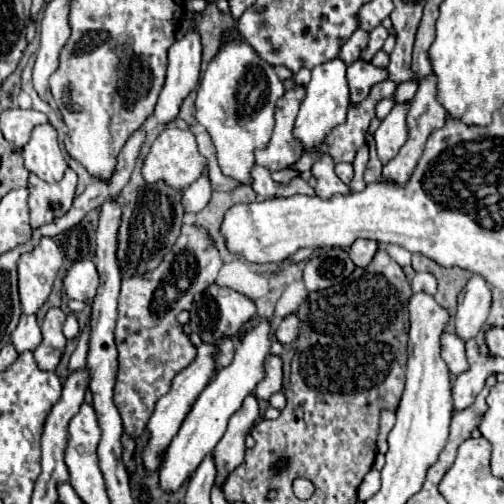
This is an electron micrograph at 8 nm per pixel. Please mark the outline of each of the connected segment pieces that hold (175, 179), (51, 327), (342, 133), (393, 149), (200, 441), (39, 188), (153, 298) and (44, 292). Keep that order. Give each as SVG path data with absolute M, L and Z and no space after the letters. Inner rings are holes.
M168 126L162 130L142 166L142 176L146 182L152 184L162 180L166 186L176 186L176 190L196 182L202 176L202 172L204 172L204 156L196 148L194 134L190 130L180 130L176 126Z
M50 308L42 322L42 344L34 350L34 360L40 370L54 372L64 350L66 350L66 338L62 334L62 324L66 320L66 314L60 308Z
M384 80L370 90L366 100L362 100L360 104L350 104L346 122L332 128L332 132L324 140L324 144L328 146L328 154L336 162L354 160L356 152L366 144L366 130L370 120L376 116L376 104L384 98L390 98L396 86L398 84L392 80Z
M396 104L392 108L392 112L382 120L382 124L378 126L378 130L374 132L374 142L376 142L376 152L382 164L390 162L400 146L406 142L406 134L408 134L408 126L406 126L406 114L408 114L410 104Z
M262 322L254 330L246 332L240 346L236 348L236 356L234 356L232 364L222 368L214 376L214 380L210 380L208 386L200 392L192 410L188 412L186 420L182 422L176 438L168 446L166 462L160 470L162 490L170 490L170 492L178 490L182 486L182 482L198 468L198 464L204 460L204 456L214 450L214 446L218 444L218 440L222 438L222 434L226 430L230 416L242 406L244 398L248 394L252 394L256 384L264 378L262 366L264 366L264 358L268 356L268 350L270 350L270 338L272 338L272 324L270 322Z
M66 170L64 178L56 184L48 184L40 180L36 174L30 174L28 190L30 190L30 226L38 228L46 222L52 222L58 216L64 216L74 200L76 192L76 174L74 170Z
M184 224L180 238L156 270L122 280L118 322L114 330L114 342L118 348L114 404L122 416L124 430L134 438L144 434L148 418L152 416L158 398L168 394L172 378L196 358L196 346L184 334L176 316L192 306L194 292L202 292L214 284L220 266L222 260L208 230Z
M42 238L40 246L18 260L18 288L24 314L36 314L52 292L62 266L62 252L52 238Z

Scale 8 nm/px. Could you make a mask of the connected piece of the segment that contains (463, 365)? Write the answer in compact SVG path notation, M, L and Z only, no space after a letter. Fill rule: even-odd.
M444 332L444 336L442 336L442 358L444 358L444 362L448 364L448 368L454 376L468 370L464 342L456 334Z

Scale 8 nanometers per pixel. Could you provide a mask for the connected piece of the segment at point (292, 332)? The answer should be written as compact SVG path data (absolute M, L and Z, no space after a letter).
M294 314L286 316L286 318L278 324L278 328L276 328L276 332L274 332L276 340L278 340L282 346L294 342L294 340L298 338L298 326L300 326L300 322L298 322L298 318L296 318Z

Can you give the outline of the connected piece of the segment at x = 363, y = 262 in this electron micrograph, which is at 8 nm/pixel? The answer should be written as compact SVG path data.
M356 240L350 246L350 258L356 266L368 266L378 250L378 244L374 240Z

